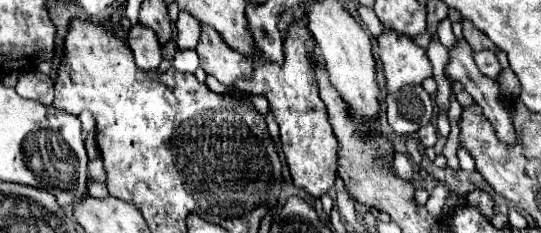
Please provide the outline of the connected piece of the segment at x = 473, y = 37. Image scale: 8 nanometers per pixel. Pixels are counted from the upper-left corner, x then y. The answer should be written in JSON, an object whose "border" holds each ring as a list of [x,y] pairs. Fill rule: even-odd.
{"border":[[[466,18],[462,20],[462,30],[464,30],[464,40],[472,46],[474,52],[480,52],[480,50],[498,52],[498,48],[492,44],[492,40],[490,40],[486,34],[478,32],[470,20],[466,20]]]}

